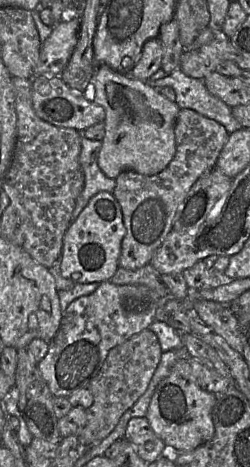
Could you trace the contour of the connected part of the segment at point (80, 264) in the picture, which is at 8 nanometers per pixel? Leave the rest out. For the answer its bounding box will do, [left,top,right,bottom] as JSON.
[61,191,126,284]

